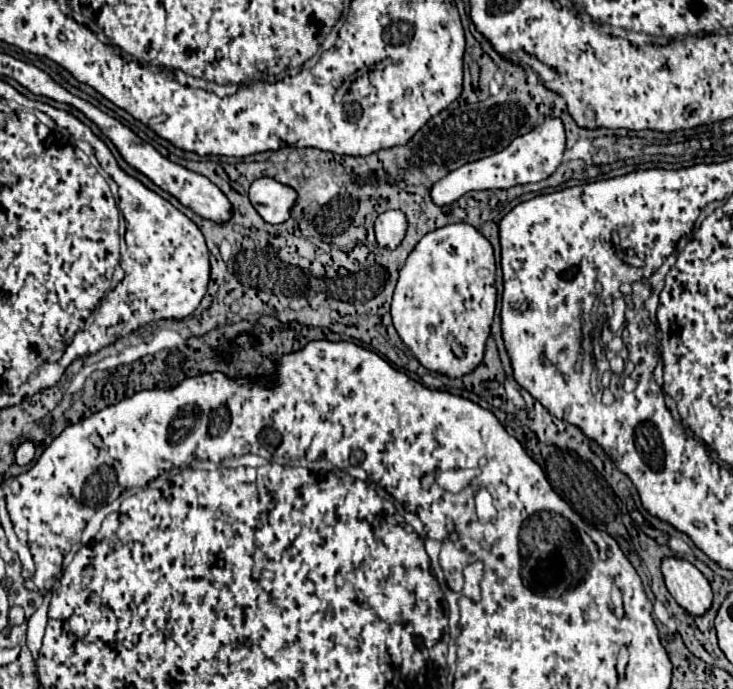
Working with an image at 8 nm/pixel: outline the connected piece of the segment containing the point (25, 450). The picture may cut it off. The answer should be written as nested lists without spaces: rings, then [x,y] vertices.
[[[22,441],[16,449],[16,463],[18,465],[28,465],[34,459],[34,443],[32,441]]]

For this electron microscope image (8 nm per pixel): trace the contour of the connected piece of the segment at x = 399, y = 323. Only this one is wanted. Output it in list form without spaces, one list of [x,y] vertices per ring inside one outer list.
[[[454,223],[426,233],[408,255],[390,313],[400,339],[426,369],[462,377],[478,367],[496,307],[494,273],[490,241],[468,223]]]

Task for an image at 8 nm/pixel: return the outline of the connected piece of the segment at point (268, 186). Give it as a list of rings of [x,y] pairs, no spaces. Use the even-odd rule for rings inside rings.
[[[262,177],[256,179],[250,187],[250,203],[266,223],[280,225],[290,217],[290,207],[294,205],[294,189],[270,177]]]

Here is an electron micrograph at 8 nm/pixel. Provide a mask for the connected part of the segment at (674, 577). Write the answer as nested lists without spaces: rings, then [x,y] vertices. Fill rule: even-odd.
[[[664,557],[660,569],[666,579],[670,595],[678,601],[680,607],[690,611],[692,615],[702,615],[710,607],[712,603],[710,583],[690,561]]]

